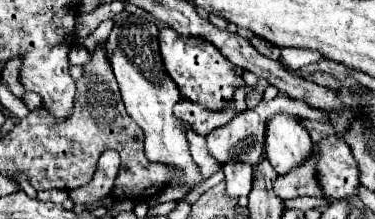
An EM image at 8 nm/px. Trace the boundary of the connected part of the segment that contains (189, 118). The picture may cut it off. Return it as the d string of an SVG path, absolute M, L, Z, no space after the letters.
M179 100L175 106L175 114L177 114L177 118L183 118L183 122L191 124L193 132L207 136L215 128L221 128L227 122L231 122L235 118L237 110L235 110L235 100L231 100L227 104L227 108L223 108L223 110L207 110L203 106L197 106L197 102Z

